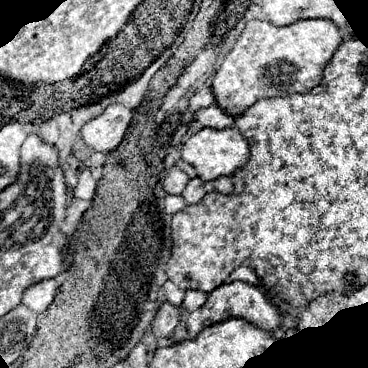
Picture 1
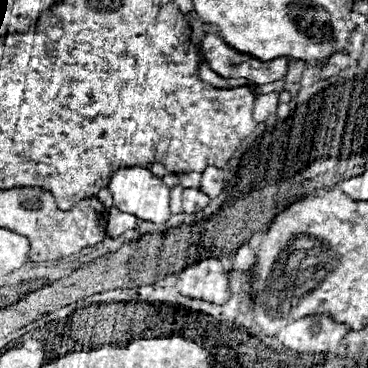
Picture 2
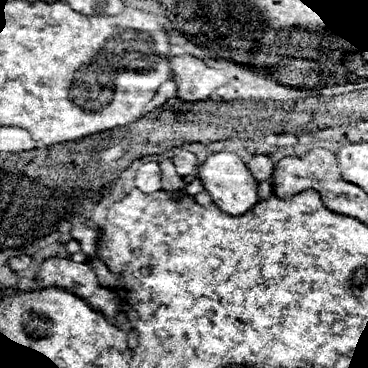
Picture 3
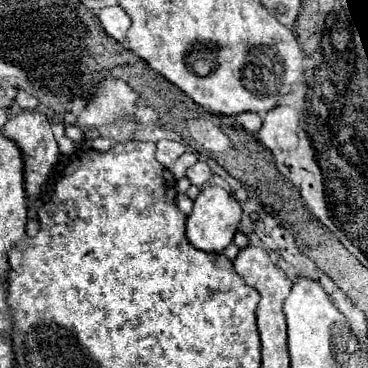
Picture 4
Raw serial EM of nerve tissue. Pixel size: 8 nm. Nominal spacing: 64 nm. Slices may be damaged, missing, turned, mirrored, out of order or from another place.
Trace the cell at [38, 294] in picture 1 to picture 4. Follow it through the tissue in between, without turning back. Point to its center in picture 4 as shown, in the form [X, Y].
[115, 21]

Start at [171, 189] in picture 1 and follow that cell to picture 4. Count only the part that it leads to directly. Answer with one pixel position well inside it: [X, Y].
[198, 174]

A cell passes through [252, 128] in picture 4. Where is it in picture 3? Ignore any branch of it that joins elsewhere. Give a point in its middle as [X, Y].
[168, 90]

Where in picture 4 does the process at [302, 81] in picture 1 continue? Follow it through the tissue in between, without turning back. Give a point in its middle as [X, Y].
[254, 267]

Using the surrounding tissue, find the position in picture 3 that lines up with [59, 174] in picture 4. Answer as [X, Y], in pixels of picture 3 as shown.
[101, 278]

